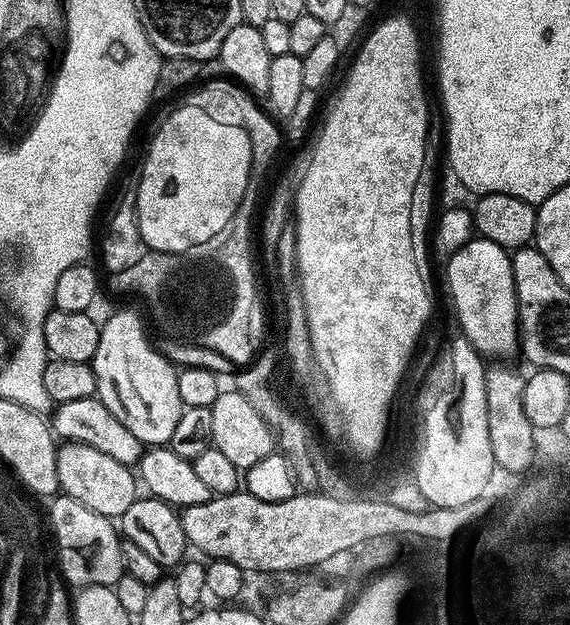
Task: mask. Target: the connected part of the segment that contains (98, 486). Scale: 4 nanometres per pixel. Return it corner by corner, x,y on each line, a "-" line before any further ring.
65,442
56,452
56,460
60,491
86,505
86,509
94,509
94,513
119,517
138,498
138,479
133,468
122,461
114,461
114,457
106,457
106,453
90,445

